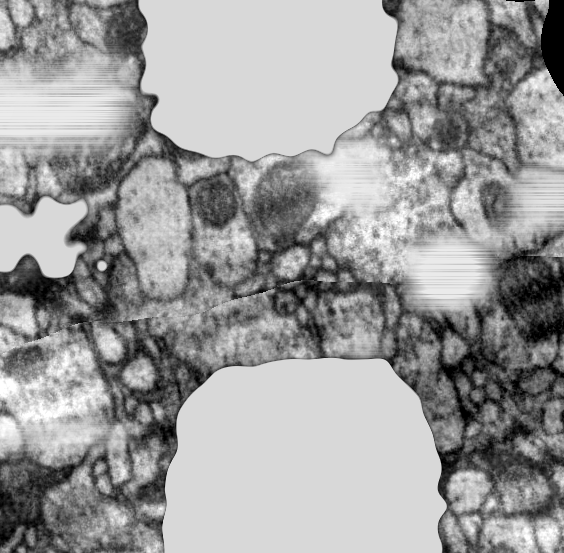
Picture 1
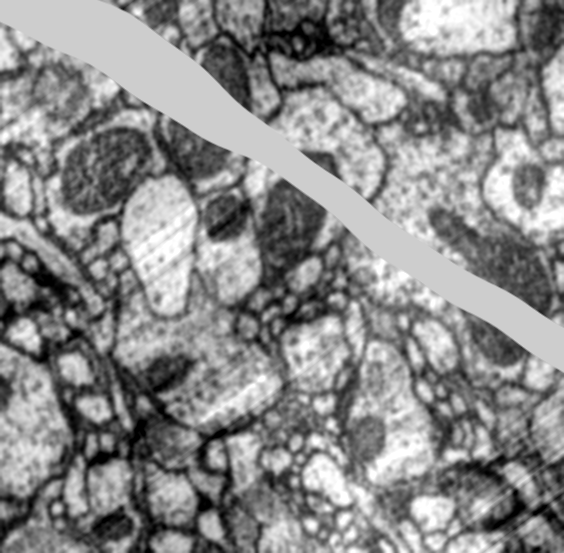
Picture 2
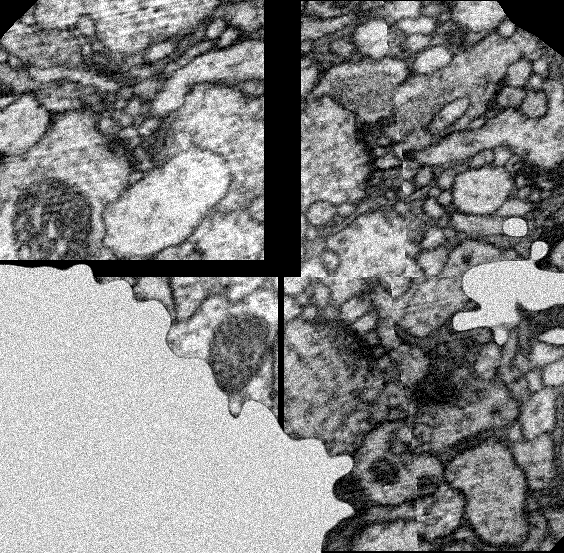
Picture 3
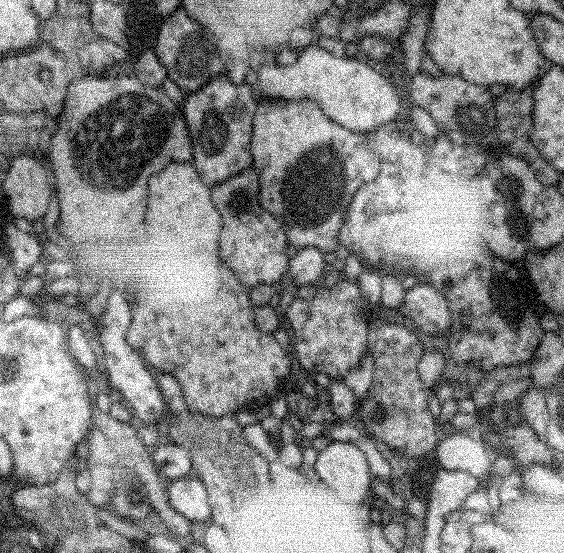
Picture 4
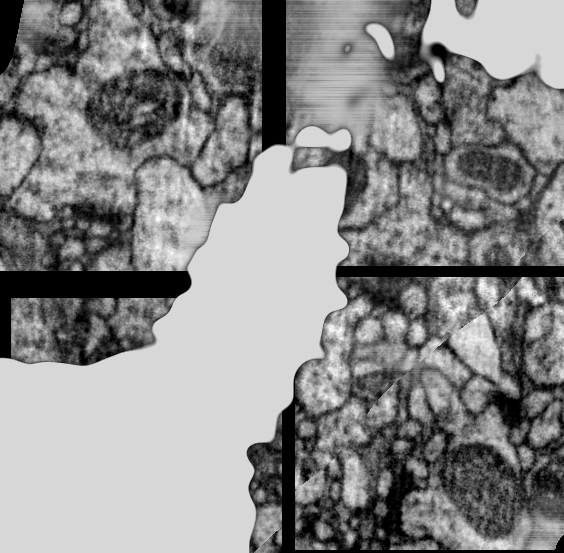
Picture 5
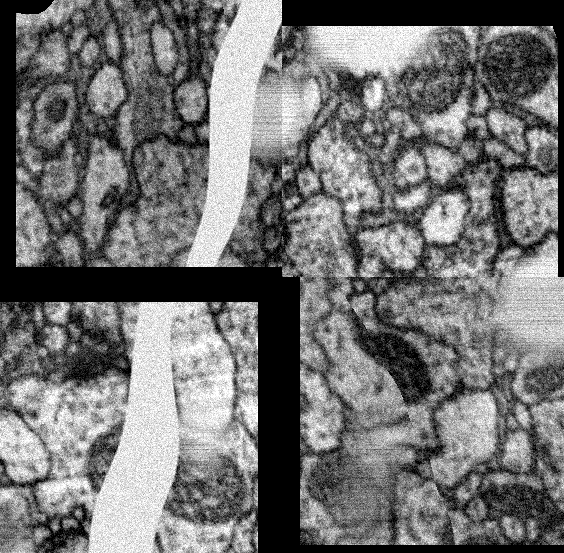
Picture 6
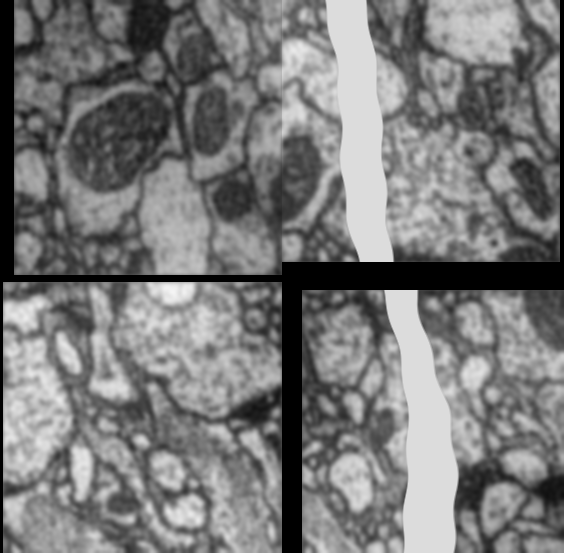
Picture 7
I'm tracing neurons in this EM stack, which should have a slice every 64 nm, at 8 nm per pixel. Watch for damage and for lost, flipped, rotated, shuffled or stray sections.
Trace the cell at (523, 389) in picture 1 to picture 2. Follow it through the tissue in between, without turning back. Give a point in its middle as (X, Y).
(508, 395)

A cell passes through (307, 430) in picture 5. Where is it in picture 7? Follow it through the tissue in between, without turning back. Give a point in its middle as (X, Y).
(371, 382)

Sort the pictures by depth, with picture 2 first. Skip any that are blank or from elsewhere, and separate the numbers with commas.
2, 1, 7, 4, 3, 6, 5

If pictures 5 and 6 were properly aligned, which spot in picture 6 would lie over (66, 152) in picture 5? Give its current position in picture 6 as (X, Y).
(65, 433)

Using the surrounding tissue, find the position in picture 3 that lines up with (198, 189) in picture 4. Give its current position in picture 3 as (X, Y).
(141, 248)

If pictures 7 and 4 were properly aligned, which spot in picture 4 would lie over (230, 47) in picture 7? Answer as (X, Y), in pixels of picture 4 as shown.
(227, 49)

